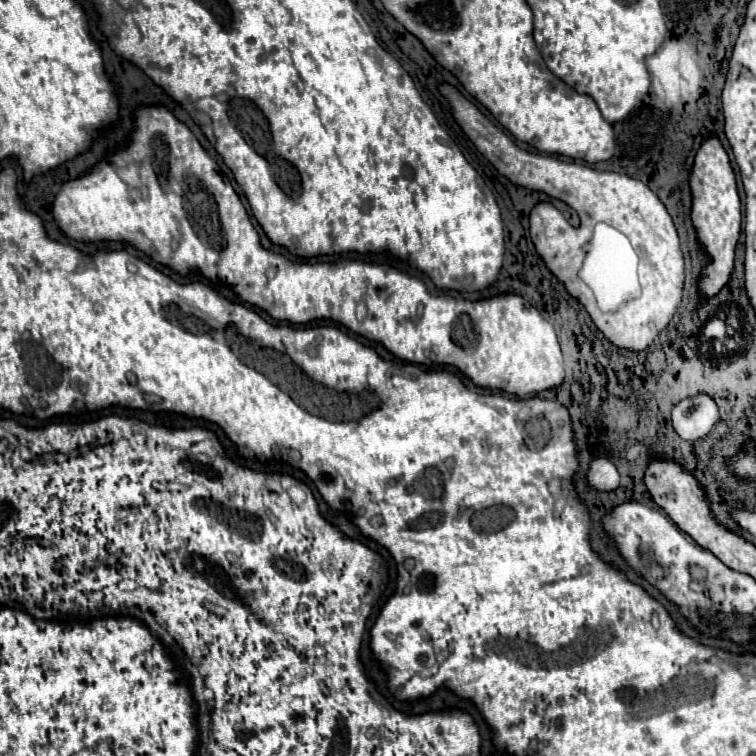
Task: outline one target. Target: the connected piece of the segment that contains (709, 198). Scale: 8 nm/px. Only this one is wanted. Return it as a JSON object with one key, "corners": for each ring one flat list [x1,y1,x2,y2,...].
{"corners":[[715,137,707,139,697,151,695,165,691,171,691,191,693,191,691,219,697,229,699,241,711,255,711,265,705,269,701,289,705,295,715,295,729,281,729,275,733,271,735,245,741,231,741,201,737,195,735,175,723,145]]}

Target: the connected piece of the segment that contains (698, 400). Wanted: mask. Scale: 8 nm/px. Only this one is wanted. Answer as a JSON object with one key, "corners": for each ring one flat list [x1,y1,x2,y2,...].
{"corners":[[709,395,683,399,673,409,673,427,681,439,699,439,719,421,719,411]]}

